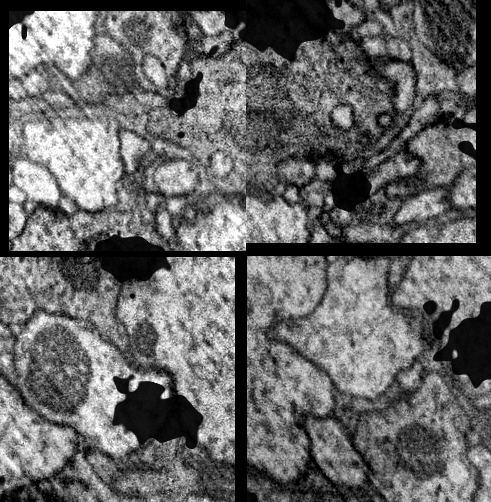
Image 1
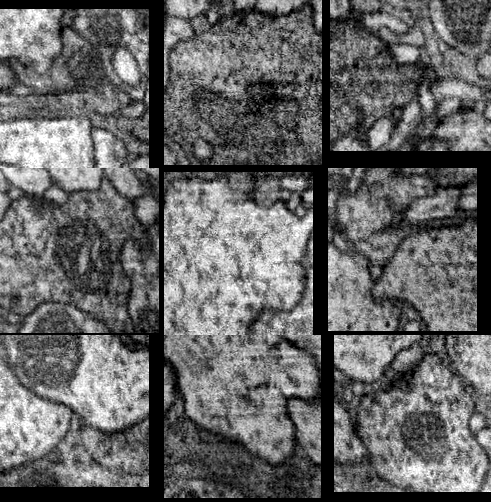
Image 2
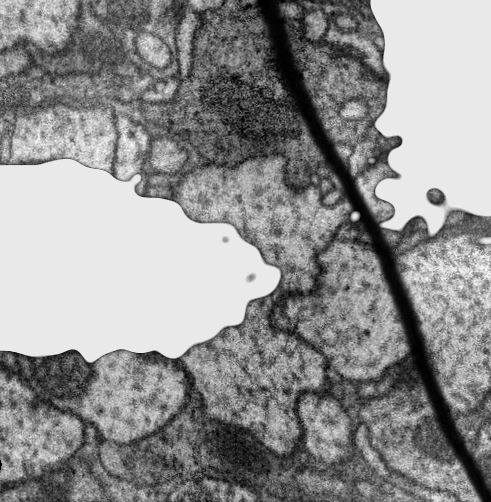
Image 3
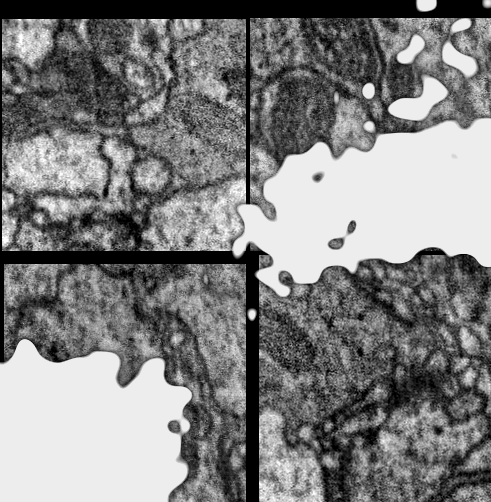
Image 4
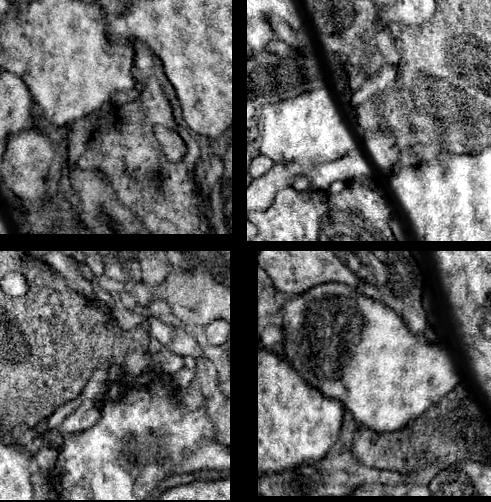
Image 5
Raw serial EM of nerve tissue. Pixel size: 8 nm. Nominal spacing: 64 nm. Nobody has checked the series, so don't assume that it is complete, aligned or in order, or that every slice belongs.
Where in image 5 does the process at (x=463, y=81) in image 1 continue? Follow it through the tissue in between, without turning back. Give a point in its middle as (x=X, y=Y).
(x=218, y=332)

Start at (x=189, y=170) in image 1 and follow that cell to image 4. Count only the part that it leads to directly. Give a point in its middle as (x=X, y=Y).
(x=152, y=175)

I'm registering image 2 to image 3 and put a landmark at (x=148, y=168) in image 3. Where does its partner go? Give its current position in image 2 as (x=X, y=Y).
(x=133, y=169)

